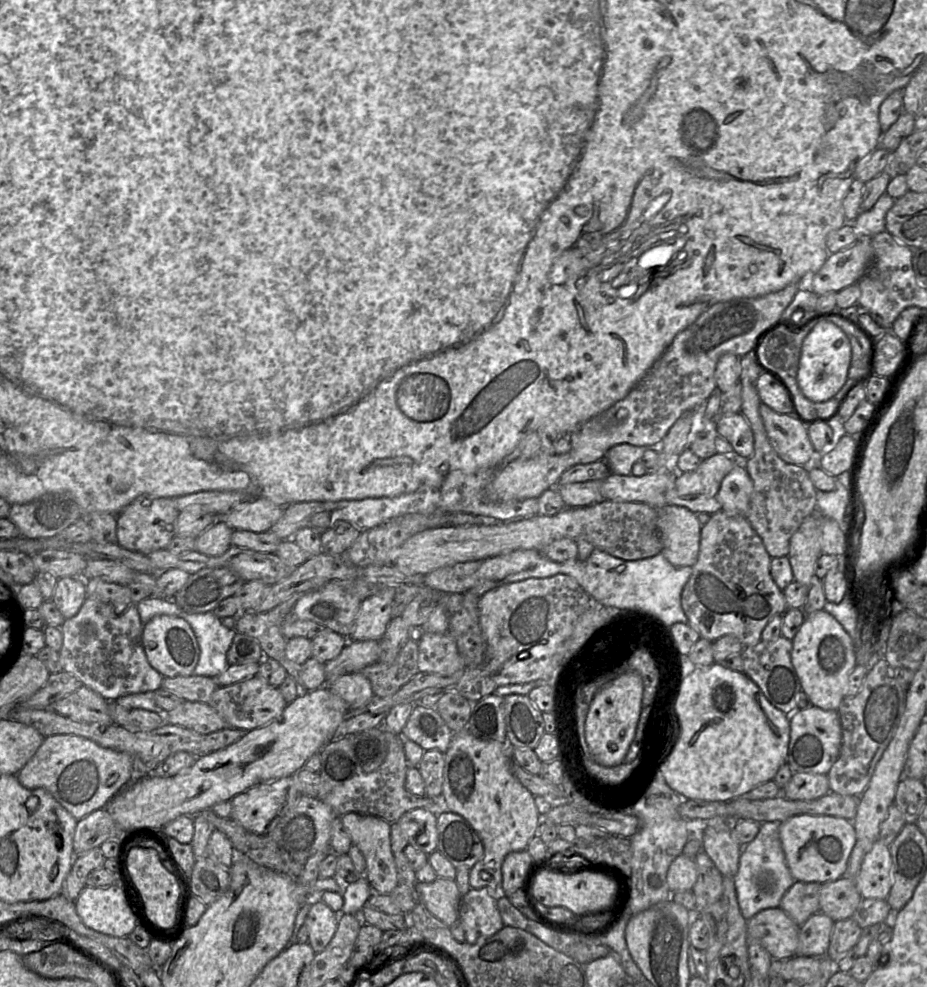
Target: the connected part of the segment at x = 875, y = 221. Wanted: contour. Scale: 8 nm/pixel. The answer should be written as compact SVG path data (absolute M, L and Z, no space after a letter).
M887 192L880 196L874 206L861 212L852 222L859 237L872 237L886 230L886 214L892 208L895 199Z

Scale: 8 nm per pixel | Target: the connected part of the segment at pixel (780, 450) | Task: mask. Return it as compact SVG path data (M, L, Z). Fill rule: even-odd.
M762 402L759 405L759 412L771 446L783 461L801 466L817 465L817 456L821 453L816 453L814 450L806 424L799 421L792 412L791 414L777 413Z

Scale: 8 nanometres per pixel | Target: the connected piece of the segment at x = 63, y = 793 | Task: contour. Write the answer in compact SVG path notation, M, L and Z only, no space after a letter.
M77 735L45 737L33 757L16 774L28 789L44 788L76 819L103 809L133 776L131 757Z

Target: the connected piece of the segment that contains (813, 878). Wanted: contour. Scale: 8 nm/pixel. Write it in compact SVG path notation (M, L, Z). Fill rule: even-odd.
M795 815L780 823L779 836L795 881L827 883L843 876L856 842L853 822L829 815Z

